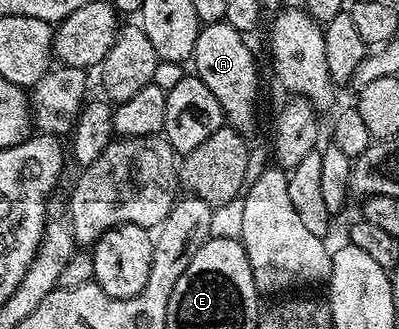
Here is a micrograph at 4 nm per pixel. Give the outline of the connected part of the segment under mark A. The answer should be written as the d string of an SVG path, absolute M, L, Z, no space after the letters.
M211 21L198 30L196 47L192 58L193 72L202 80L204 87L216 95L229 128L239 133L249 134L254 125L254 112L258 105L258 65L250 50L247 38L236 27L224 21Z

